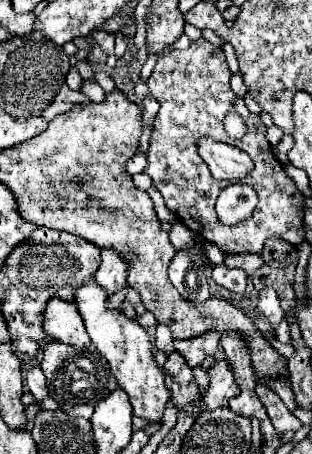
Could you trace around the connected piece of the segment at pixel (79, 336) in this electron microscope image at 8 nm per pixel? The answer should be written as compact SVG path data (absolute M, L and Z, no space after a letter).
M52 297L44 311L44 331L66 345L90 345L90 337L84 329L84 319L80 317L74 301Z

